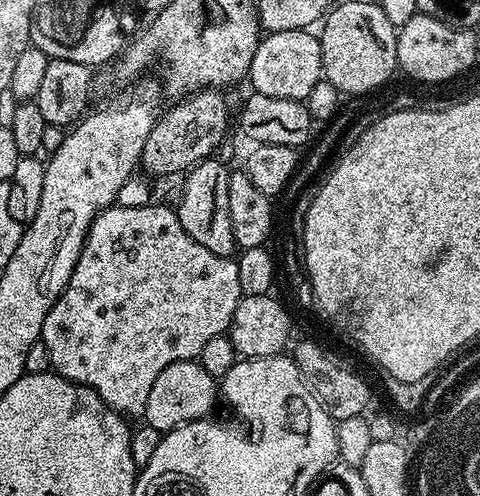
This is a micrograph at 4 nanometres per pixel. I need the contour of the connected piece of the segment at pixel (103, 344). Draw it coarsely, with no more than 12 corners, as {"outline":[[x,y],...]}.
{"outline":[[171,207],[92,221],[39,343],[143,417],[227,333],[237,261]]}

